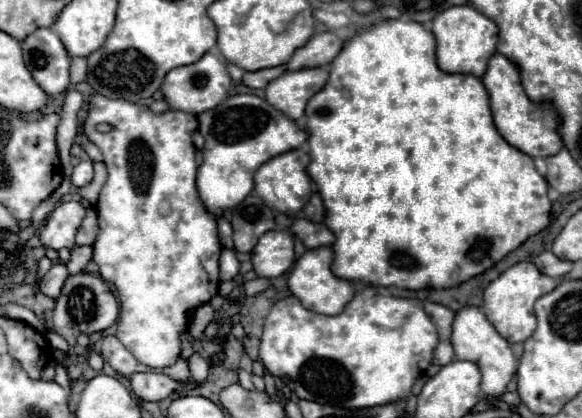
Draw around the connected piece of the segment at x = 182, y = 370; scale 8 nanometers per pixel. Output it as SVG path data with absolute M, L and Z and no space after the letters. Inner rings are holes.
M179 357L173 366L163 368L161 372L167 372L171 378L175 378L175 380L181 380L181 378L185 378L185 376L189 374L189 366L182 357Z

